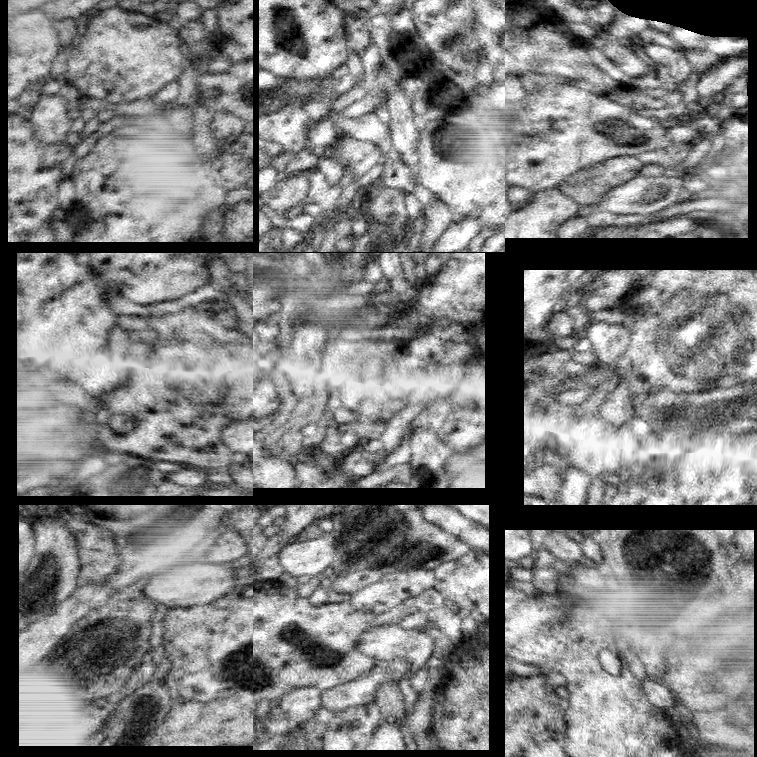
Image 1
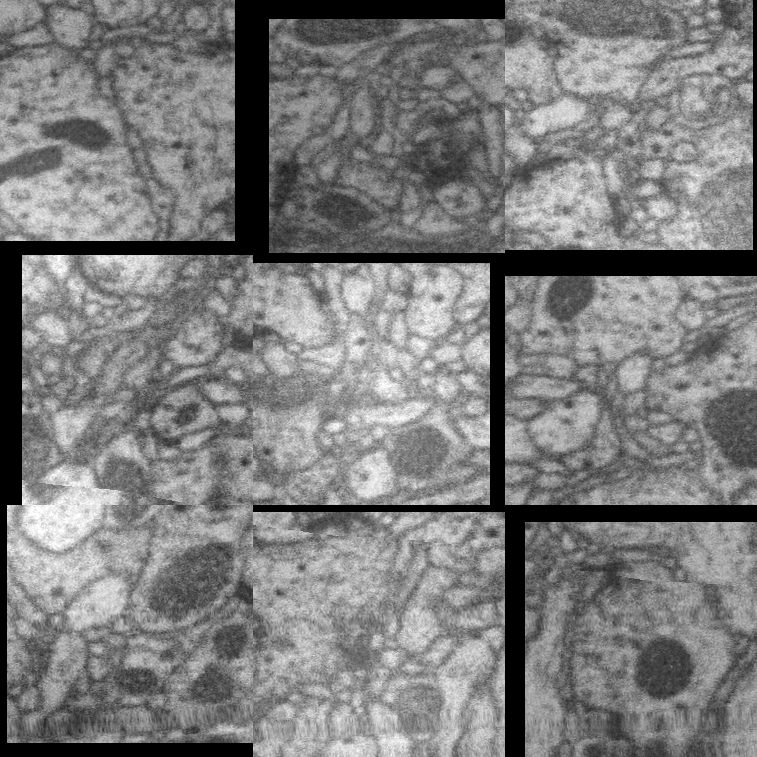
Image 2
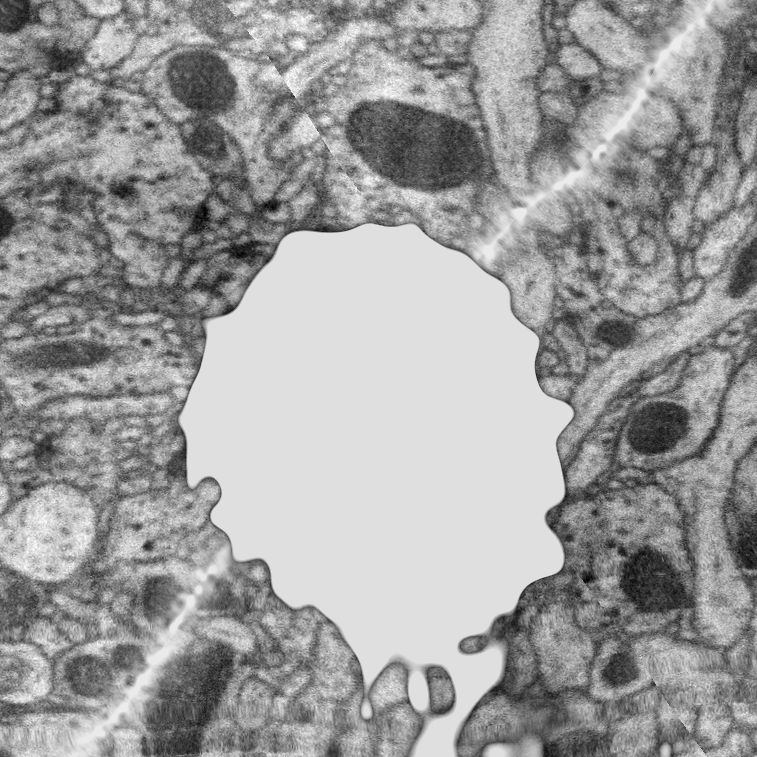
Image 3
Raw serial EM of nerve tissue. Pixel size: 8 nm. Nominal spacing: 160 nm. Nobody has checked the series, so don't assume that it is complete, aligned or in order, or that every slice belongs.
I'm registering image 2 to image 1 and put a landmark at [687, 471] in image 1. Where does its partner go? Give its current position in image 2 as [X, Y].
[738, 356]

